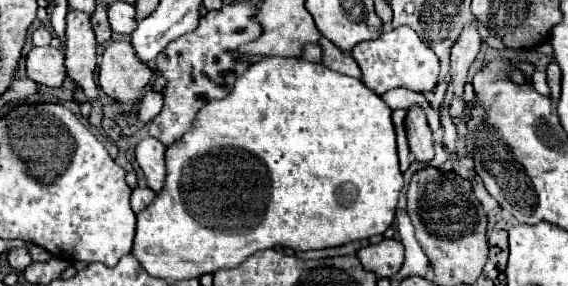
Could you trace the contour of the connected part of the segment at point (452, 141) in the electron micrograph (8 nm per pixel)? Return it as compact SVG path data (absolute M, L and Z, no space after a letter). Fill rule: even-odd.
M440 109L440 121L442 121L442 127L444 127L444 137L442 137L444 147L446 147L450 153L458 153L458 133L456 133L456 125L454 125L454 121L450 119L448 111L442 111L442 109Z

